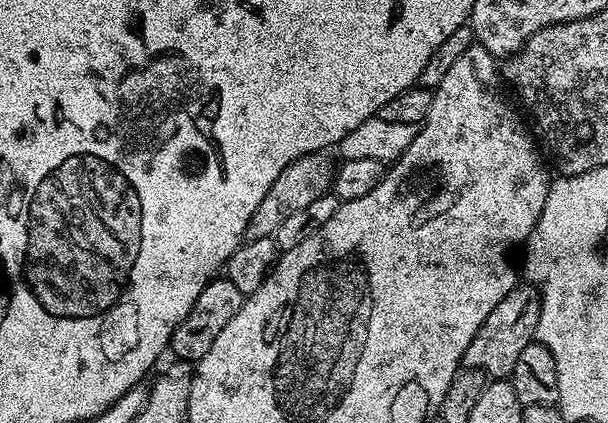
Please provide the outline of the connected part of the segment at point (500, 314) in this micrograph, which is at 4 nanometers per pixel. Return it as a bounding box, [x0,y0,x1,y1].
[462,283,540,379]

